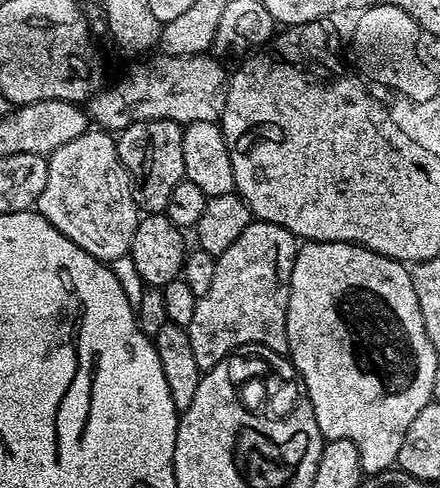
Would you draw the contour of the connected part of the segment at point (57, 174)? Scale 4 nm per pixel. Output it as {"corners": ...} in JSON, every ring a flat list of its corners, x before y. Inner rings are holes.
{"corners":[[107,130,83,132,74,142,58,146,47,162,46,188,35,202,35,211,86,254,105,262,123,256,125,259,131,253,134,230,142,213,134,202,132,179,118,158,116,136]]}

